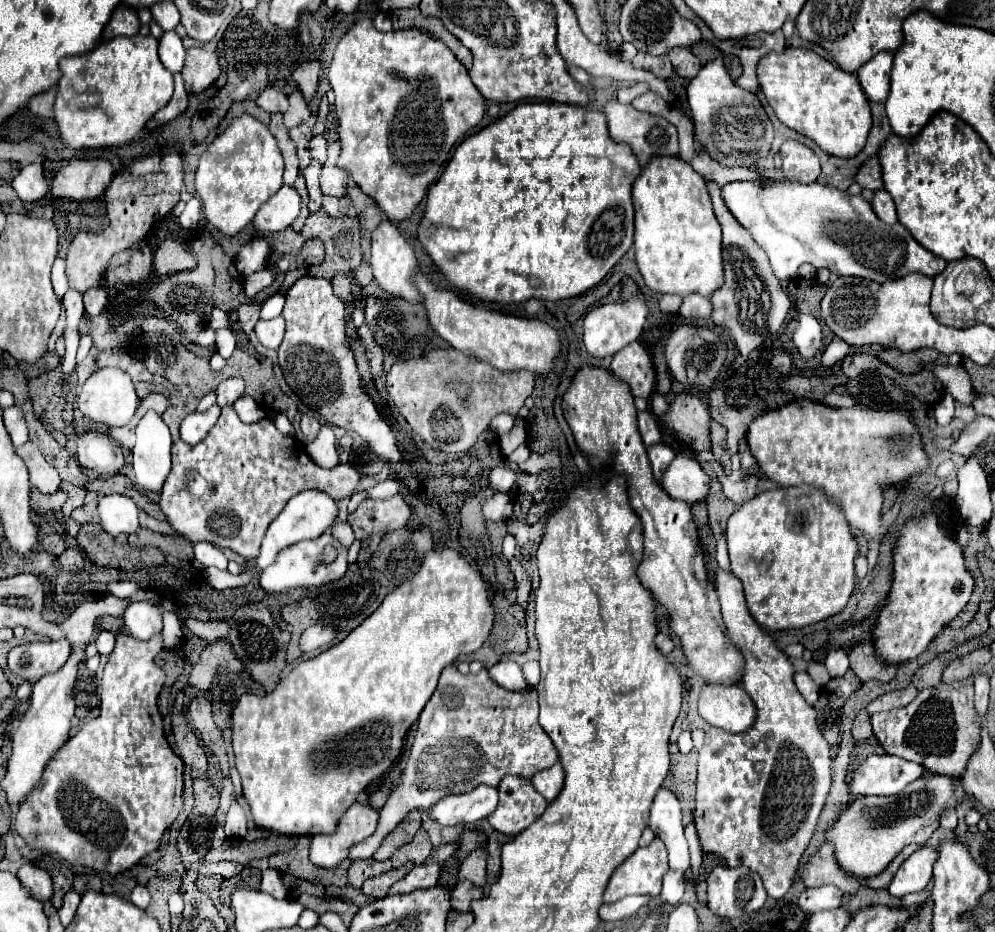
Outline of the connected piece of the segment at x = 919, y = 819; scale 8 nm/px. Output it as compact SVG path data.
M936 776L932 782L922 784L922 788L930 792L928 808L922 812L918 796L910 796L912 784L896 796L856 796L848 802L840 810L840 816L826 828L826 842L834 848L840 870L856 880L868 880L882 874L904 846L924 844L938 828L940 812L944 808L954 808L952 780L950 776Z

